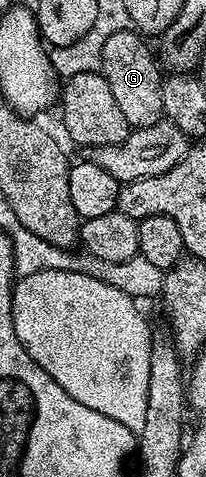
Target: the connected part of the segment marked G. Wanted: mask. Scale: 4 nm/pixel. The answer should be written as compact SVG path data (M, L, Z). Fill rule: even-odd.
M129 29L113 33L106 38L102 47L101 67L104 79L114 93L114 101L118 101L118 109L122 109L122 117L126 117L129 128L135 129L154 125L165 118L162 105L162 72L157 56L144 44L145 36Z

